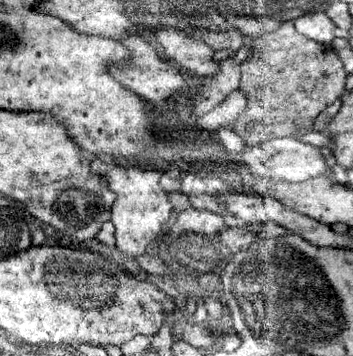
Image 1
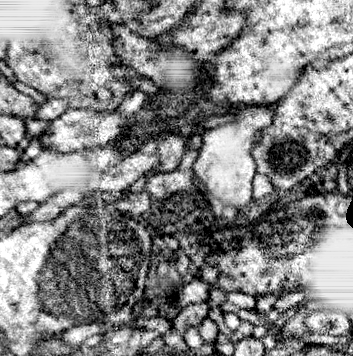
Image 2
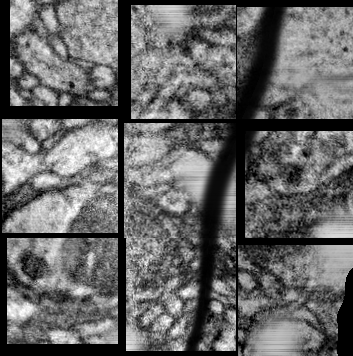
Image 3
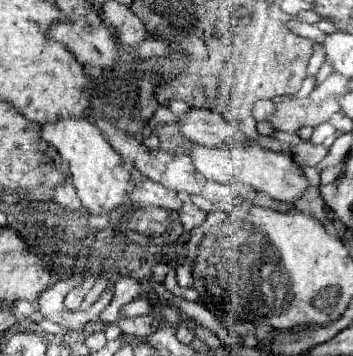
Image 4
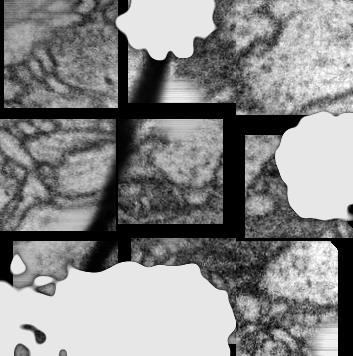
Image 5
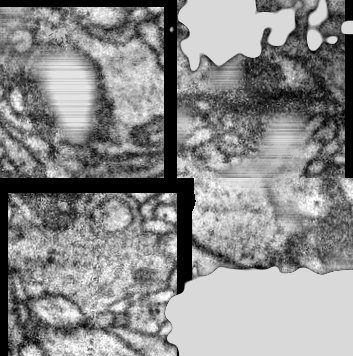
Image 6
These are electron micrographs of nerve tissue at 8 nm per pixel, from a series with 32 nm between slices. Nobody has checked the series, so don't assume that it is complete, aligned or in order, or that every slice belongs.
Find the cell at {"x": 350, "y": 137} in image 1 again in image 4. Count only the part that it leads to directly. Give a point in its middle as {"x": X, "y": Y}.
{"x": 323, "y": 131}

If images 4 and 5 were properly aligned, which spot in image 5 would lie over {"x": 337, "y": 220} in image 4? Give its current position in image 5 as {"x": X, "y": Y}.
{"x": 7, "y": 213}

